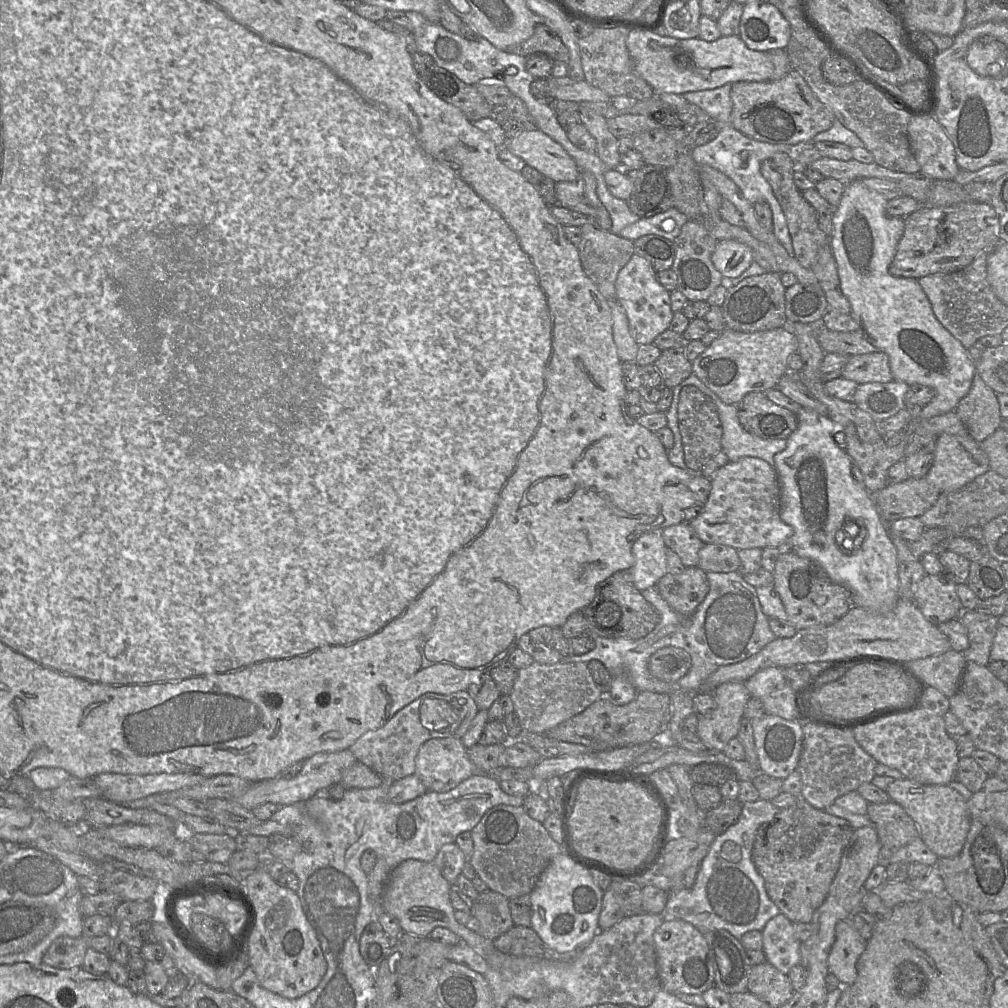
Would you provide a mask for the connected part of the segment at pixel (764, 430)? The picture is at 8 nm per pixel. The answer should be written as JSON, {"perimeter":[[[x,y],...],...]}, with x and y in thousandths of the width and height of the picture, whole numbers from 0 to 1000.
{"perimeter":[[[745,389],[730,401],[735,423],[757,436],[782,436],[791,426],[791,412],[763,397],[758,389]]]}

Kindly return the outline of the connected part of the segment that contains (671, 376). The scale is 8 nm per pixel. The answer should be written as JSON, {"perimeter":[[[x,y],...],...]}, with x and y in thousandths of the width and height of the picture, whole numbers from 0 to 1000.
{"perimeter":[[[680,342],[657,347],[649,359],[657,374],[657,383],[668,386],[687,370],[687,359],[680,352]]]}

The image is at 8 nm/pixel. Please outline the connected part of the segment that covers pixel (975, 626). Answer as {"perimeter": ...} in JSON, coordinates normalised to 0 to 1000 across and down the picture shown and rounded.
{"perimeter":[[[957,605],[950,613],[960,627],[961,641],[955,647],[958,656],[979,661],[982,657],[982,646],[989,625],[988,611]]]}

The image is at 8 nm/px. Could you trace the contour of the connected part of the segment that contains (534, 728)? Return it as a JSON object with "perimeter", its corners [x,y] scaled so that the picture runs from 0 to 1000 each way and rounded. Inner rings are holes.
{"perimeter":[[[580,657],[536,659],[514,664],[514,671],[506,691],[511,707],[521,725],[541,727],[559,715],[576,707],[587,697],[599,690],[590,678]]]}

